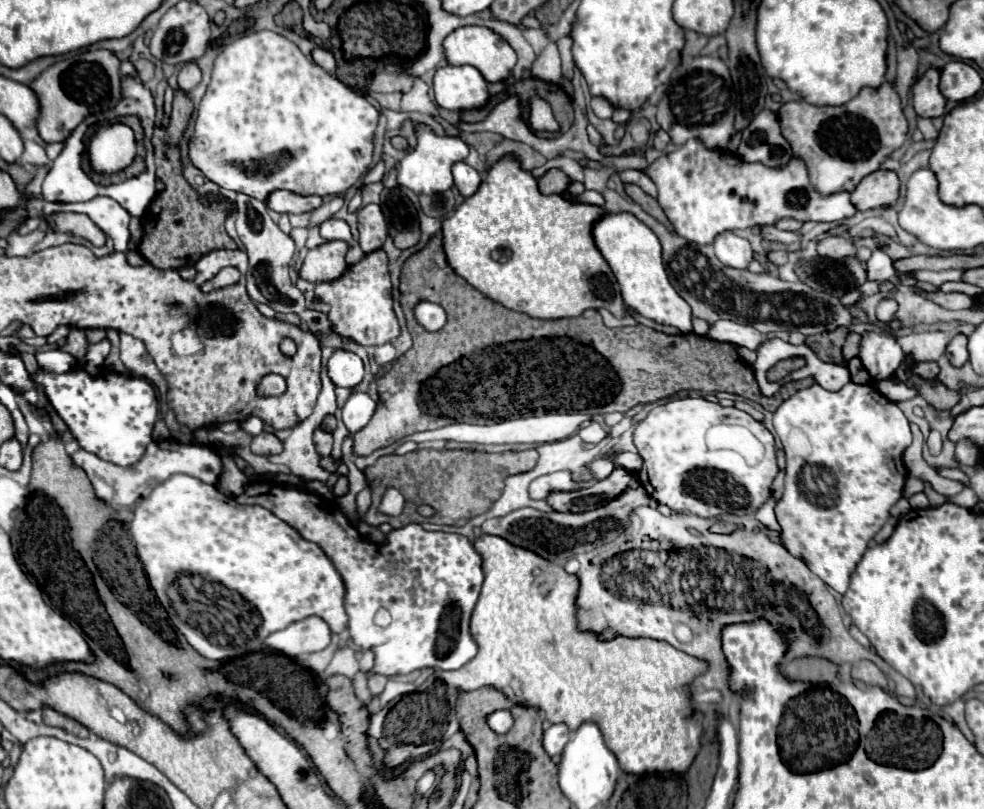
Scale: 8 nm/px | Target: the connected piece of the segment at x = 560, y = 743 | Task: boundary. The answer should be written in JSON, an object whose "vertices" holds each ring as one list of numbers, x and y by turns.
{"vertices":[[552,724,546,732,544,732,544,750,554,756,554,754,562,754,564,746,570,740,570,730,566,724]]}

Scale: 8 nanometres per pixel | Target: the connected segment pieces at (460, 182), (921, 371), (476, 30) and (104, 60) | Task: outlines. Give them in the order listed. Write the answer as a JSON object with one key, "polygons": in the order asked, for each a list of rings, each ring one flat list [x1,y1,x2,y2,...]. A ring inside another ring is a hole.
{"polygons":[[[466,162,454,164,452,174,454,174,454,184,456,184,458,192,460,192,464,198,470,198,472,194,476,194,476,190,478,190,480,184,482,184,482,176,480,176,472,166,468,166]],[[936,362,917,363,914,366,914,373,928,380,935,379,939,370,939,366]],[[482,26,458,28,456,32,452,32,444,40,444,50,446,50,446,58,448,58,450,64,454,64,454,66,470,64,470,66,474,66,482,72,486,82,506,80,512,74,514,66,516,66,516,52,510,48,510,44,504,38,500,38,498,34,494,34,492,30,482,28]],[[88,50,48,66,32,80,30,88,40,102,40,114,36,118,40,138,46,144,62,142,86,116,112,108,120,100,120,60,108,50]]]}

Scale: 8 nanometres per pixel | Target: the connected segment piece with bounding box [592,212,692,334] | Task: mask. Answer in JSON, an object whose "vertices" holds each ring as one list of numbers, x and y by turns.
{"vertices":[[616,212,616,214,604,214,594,222,592,236,596,242,596,248,612,268,622,296,626,304,630,304,632,310,638,314,658,322,676,326,682,334,688,334,692,330,692,314,690,306,674,292,672,284,668,282,664,264,662,264,662,248,656,238,656,234,640,222,630,212]]}

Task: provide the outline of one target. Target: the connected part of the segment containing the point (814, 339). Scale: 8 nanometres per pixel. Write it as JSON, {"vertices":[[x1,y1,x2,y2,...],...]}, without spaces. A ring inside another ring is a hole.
{"vertices":[[840,330,838,336,834,332,824,332,824,334,816,334,816,336,808,336,806,338,806,346,812,348,814,352,818,352,820,358,824,358,826,362,836,362,836,364,846,364,842,360,842,344,846,338,848,330]]}

